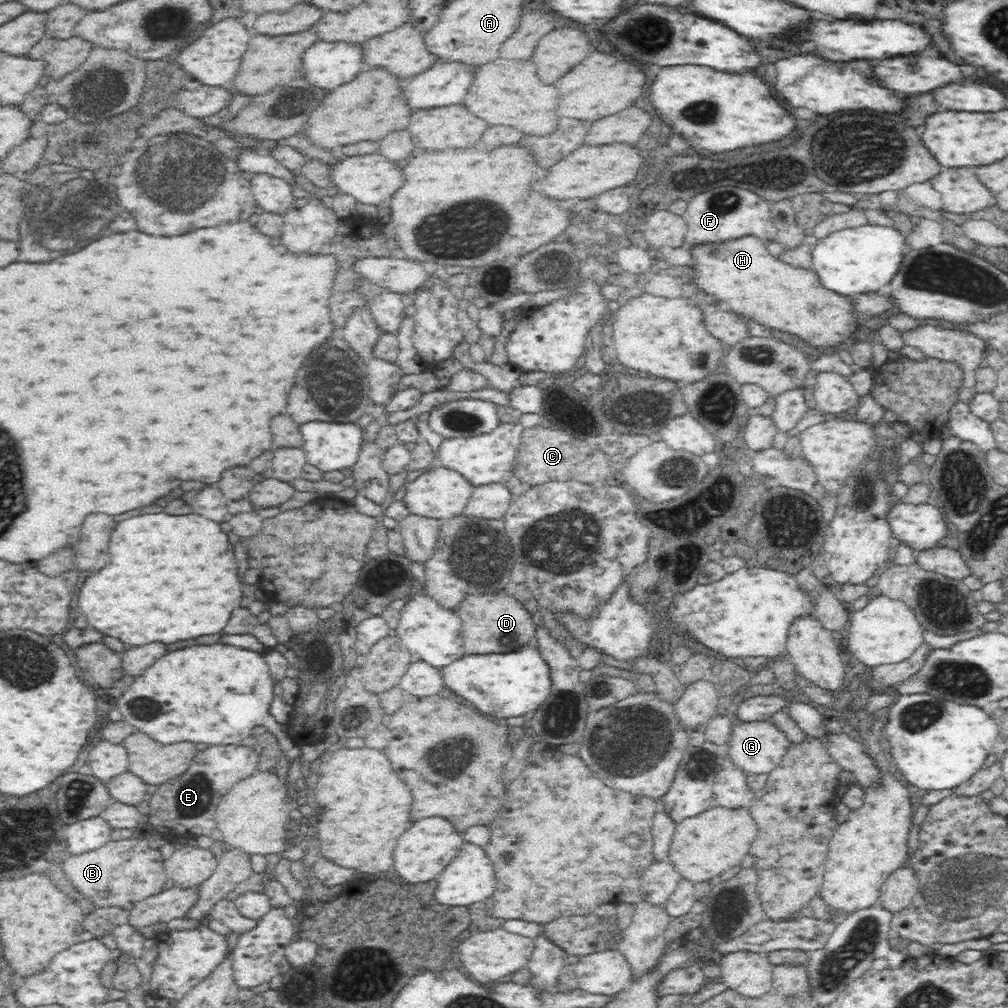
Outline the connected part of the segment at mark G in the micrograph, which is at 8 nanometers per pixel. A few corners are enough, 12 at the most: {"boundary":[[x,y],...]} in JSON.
{"boundary":[[771,719],[735,723],[732,762],[772,772],[790,740]]}

